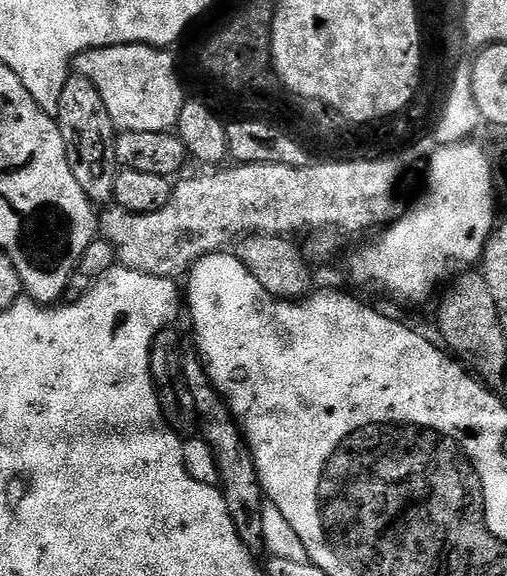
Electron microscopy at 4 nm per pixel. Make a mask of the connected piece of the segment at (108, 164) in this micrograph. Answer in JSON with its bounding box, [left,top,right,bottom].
[56,74,120,206]

